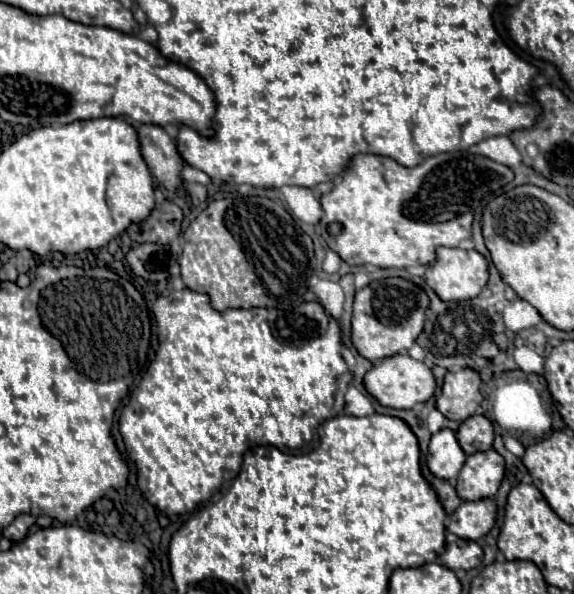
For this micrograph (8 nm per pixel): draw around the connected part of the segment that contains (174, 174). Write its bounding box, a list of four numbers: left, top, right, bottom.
[135,125,185,191]

